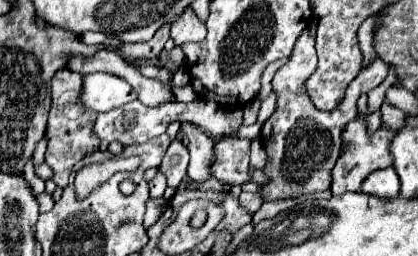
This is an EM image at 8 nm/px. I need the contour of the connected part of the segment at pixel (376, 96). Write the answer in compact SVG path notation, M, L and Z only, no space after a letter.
M389 66L389 73L386 79L379 86L367 93L368 109L367 112L362 116L363 119L369 116L373 111L380 109L385 100L384 94L390 86L396 83L396 81L397 78L395 76L395 69L393 66Z

